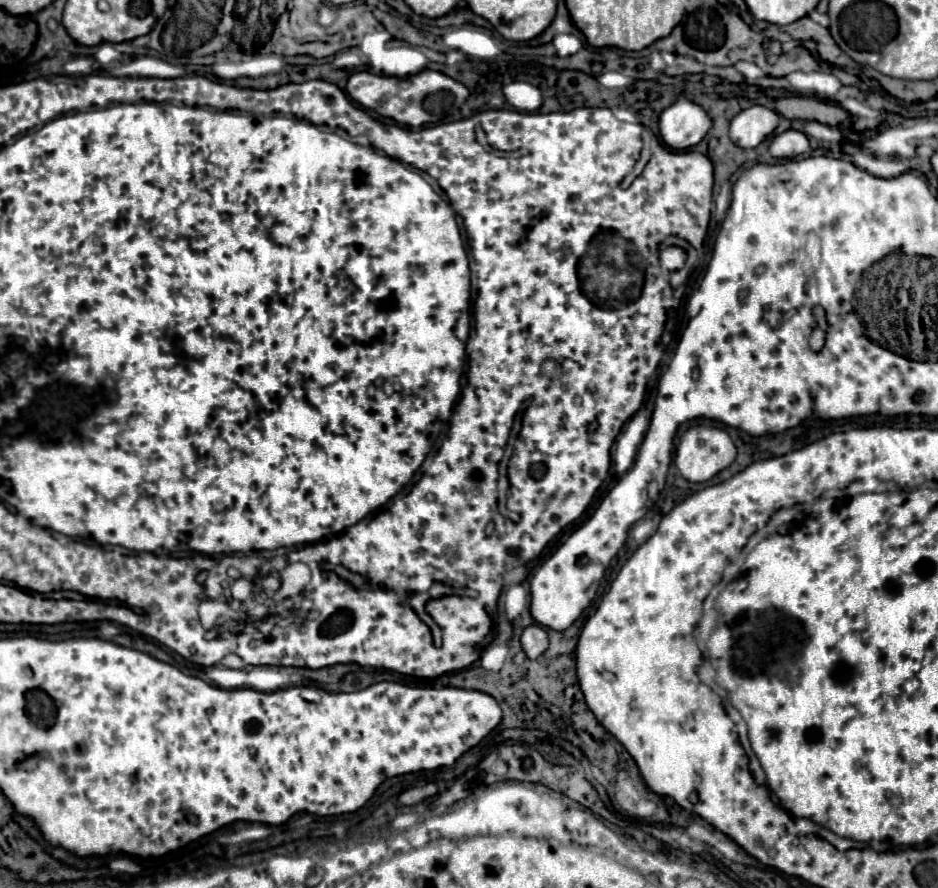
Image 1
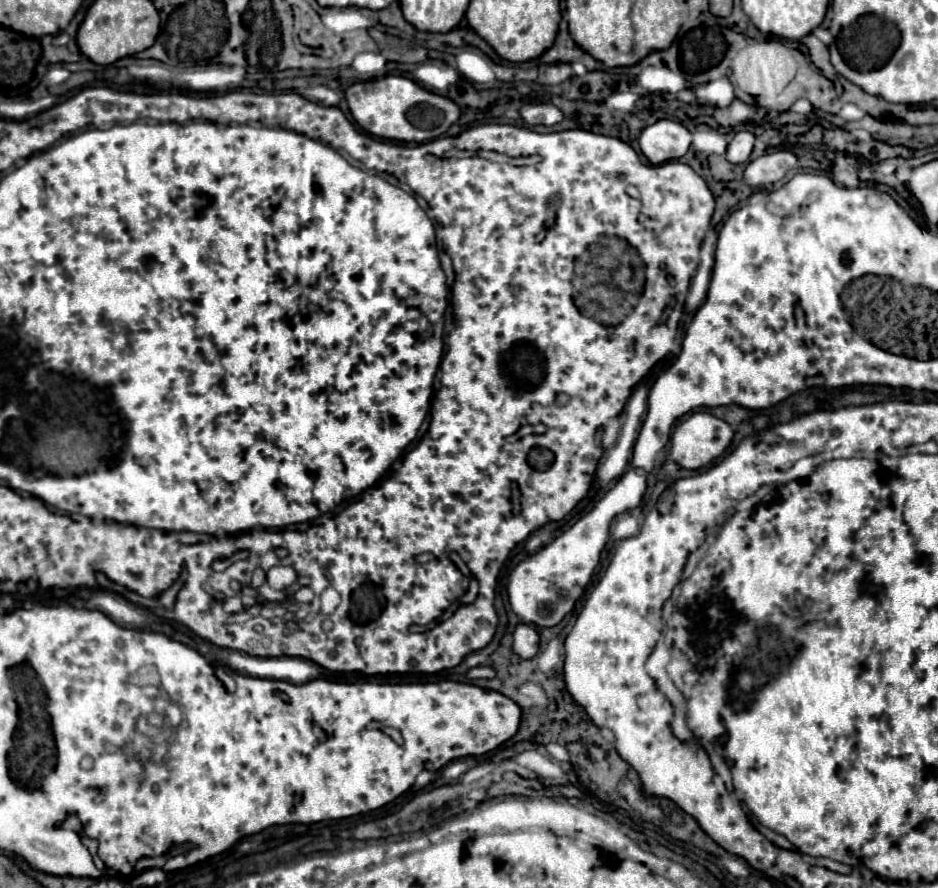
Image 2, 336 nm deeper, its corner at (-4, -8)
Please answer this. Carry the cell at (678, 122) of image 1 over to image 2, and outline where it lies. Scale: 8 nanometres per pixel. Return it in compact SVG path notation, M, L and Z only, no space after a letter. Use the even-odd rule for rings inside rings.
M659 120L639 136L639 148L651 164L681 158L691 146L691 132L673 120Z

